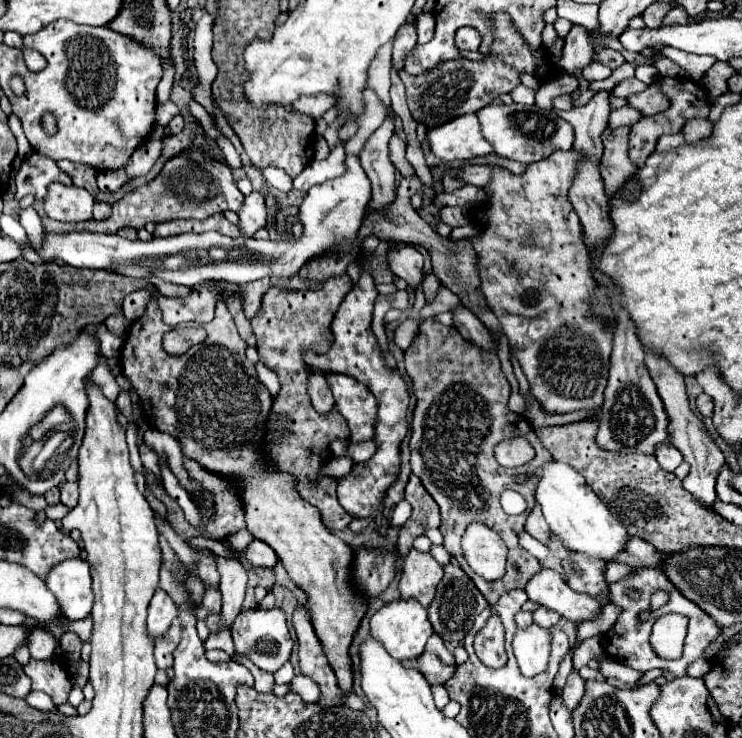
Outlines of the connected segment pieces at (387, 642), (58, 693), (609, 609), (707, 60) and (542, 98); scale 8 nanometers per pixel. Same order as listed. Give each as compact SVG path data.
M396 599L386 603L382 609L378 609L372 617L370 617L370 631L372 635L384 643L386 651L394 657L394 659L412 659L424 653L426 641L430 639L432 625L428 621L426 609L416 601L416 599Z
M30 659L24 671L32 679L32 689L38 689L50 695L56 705L62 705L68 701L72 679L64 659L46 659L46 661Z
M607 604L602 608L600 615L596 619L578 624L576 633L578 633L580 639L582 639L582 637L586 639L586 637L601 636L608 632L619 614L620 608L612 604Z
M664 47L664 51L660 51L664 57L668 57L670 61L674 61L674 63L678 63L682 69L684 69L684 73L686 73L686 77L690 77L692 81L700 81L704 75L706 75L706 71L716 63L716 59L712 59L712 57L698 57L698 55L692 55L692 53L684 53L684 51L678 51L678 49L672 49L672 47Z
M560 75L545 81L536 93L535 105L540 109L549 111L552 108L552 101L555 97L565 94L572 94L578 87L579 80L575 77L575 88L573 78L568 75Z

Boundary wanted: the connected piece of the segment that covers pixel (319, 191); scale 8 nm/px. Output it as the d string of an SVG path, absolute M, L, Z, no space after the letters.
M352 155L346 157L346 173L338 179L314 185L300 205L300 221L304 225L302 239L278 239L258 241L244 237L226 237L216 231L208 233L180 233L170 237L156 237L150 241L130 241L120 235L98 233L66 233L44 235L40 257L46 261L62 259L72 267L88 269L114 269L116 273L132 279L156 277L162 281L194 287L210 279L224 279L230 283L248 283L262 277L290 277L304 261L322 251L350 251L356 239L360 221L370 201L370 179L360 167L360 161Z

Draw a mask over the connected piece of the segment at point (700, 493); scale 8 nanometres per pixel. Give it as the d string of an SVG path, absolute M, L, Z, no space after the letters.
M654 351L646 353L646 367L648 367L648 371L650 371L650 375L652 375L652 379L658 387L658 395L664 401L664 407L666 407L666 413L668 413L668 419L670 419L670 427L668 427L670 443L682 453L684 461L690 463L690 473L682 481L682 485L692 495L696 495L698 501L712 507L714 501L716 501L714 483L716 483L720 467L724 465L724 455L718 449L718 445L714 443L714 439L712 439L710 431L706 429L704 421L698 417L696 411L692 411L686 389L684 389L684 377L678 375L678 371L674 371L670 367L670 363L666 363L666 359L658 359L658 355L654 355Z

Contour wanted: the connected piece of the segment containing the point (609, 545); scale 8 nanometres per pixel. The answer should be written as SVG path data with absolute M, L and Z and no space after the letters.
M546 461L538 469L536 501L542 507L542 513L552 529L552 535L562 541L564 547L570 547L586 557L612 561L618 551L624 549L628 533L624 525L608 511L608 507L598 499L598 495L586 485L586 479L574 471L574 467L562 461Z

